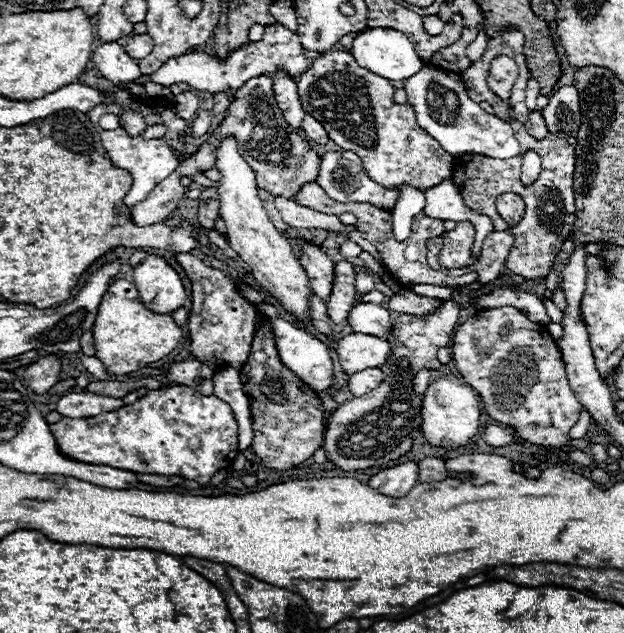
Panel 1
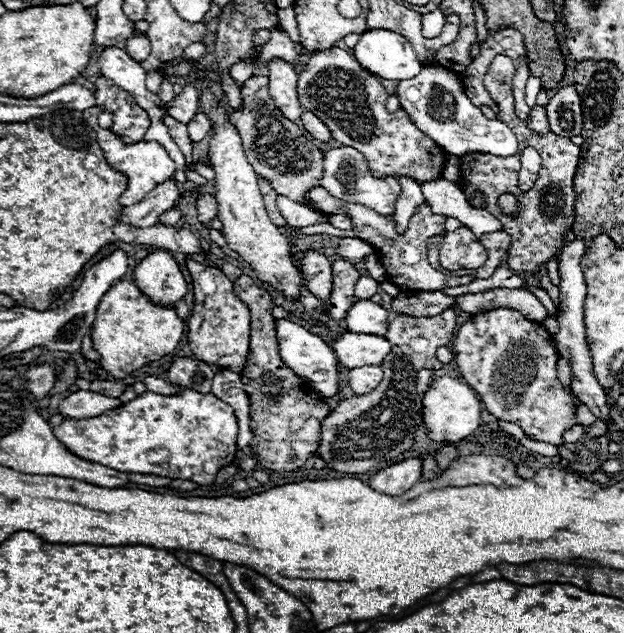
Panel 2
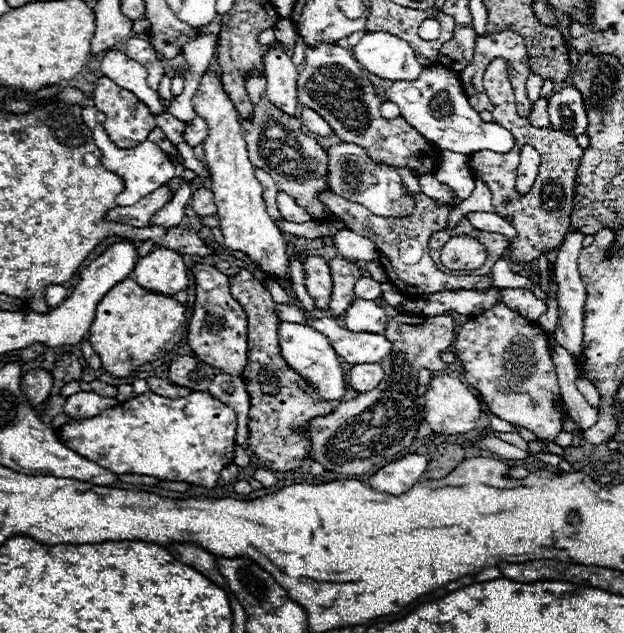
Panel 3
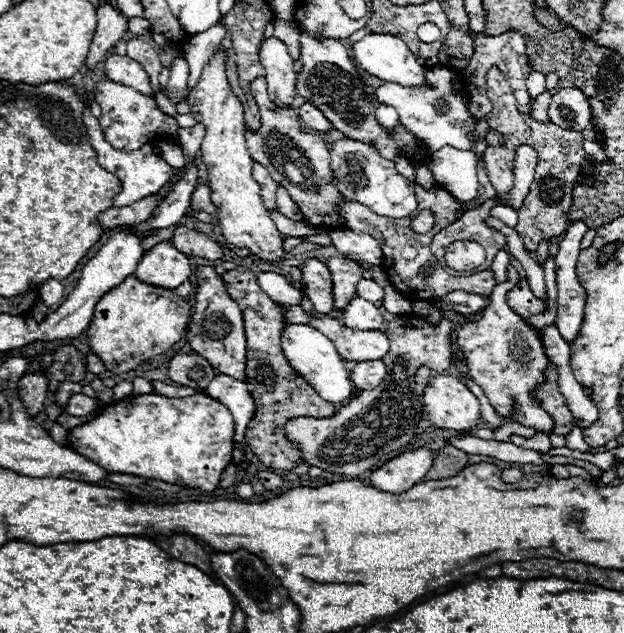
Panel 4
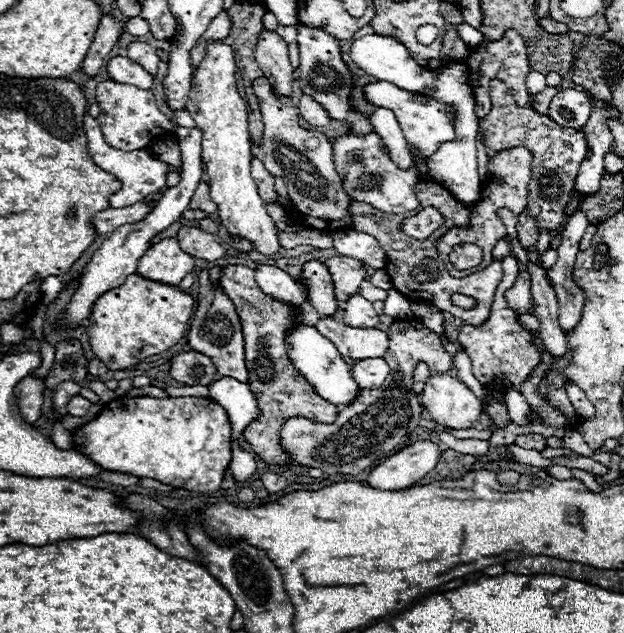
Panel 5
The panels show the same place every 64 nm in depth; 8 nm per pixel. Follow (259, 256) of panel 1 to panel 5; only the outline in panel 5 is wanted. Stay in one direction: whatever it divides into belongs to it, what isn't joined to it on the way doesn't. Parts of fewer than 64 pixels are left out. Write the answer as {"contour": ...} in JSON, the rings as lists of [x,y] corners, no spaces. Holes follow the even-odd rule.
{"contour":[[[212,42],[206,48],[202,66],[194,72],[190,100],[186,110],[194,118],[196,126],[204,132],[202,136],[202,160],[208,174],[210,198],[218,206],[218,216],[232,238],[242,238],[254,244],[260,254],[272,256],[280,252],[278,230],[268,216],[264,202],[258,194],[258,186],[250,176],[250,132],[246,104],[236,90],[236,62],[230,46],[224,42]]]}

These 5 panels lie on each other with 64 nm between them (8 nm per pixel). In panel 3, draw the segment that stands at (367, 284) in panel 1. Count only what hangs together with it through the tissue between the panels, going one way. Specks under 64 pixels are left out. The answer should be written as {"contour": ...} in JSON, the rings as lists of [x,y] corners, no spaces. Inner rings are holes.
{"contour":[[[362,276],[362,278],[356,282],[354,294],[356,294],[356,298],[376,300],[376,298],[382,294],[382,290],[380,290],[380,284],[378,284],[376,280],[372,280],[372,278],[364,278],[364,276]]]}

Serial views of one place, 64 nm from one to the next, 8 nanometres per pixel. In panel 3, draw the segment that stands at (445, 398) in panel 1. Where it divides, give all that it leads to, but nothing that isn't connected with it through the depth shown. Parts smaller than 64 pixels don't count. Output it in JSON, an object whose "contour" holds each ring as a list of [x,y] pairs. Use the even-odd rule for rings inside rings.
{"contour":[[[436,376],[430,380],[430,386],[424,394],[424,414],[430,430],[436,436],[458,436],[466,434],[476,428],[480,414],[482,414],[482,404],[480,400],[472,394],[470,386],[464,384],[460,378],[452,376]]]}

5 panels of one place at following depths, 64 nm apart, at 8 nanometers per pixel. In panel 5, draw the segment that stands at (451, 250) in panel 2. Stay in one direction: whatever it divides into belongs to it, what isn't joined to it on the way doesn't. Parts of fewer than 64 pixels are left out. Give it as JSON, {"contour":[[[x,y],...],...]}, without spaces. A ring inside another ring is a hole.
{"contour":[[[464,243],[455,245],[450,252],[450,264],[456,270],[470,270],[482,262],[483,252],[475,244]]]}

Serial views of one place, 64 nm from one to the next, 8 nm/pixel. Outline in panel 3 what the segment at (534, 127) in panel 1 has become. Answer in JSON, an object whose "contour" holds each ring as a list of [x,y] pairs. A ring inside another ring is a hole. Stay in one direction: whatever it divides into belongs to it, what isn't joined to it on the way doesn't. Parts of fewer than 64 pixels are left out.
{"contour":[[[540,98],[532,104],[532,112],[528,116],[530,122],[534,122],[536,128],[548,128],[550,126],[550,120],[548,120],[548,114],[546,114],[546,106],[548,106],[548,100],[546,98]]]}

